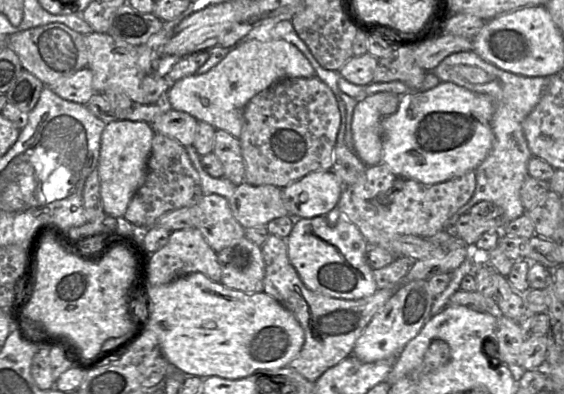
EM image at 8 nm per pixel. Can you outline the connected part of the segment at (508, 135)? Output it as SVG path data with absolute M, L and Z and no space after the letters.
M473 50L453 53L429 72L441 82L451 82L469 91L486 95L496 105L492 117L493 148L475 169L476 187L473 196L449 219L449 224L455 223L461 215L469 212L480 201L491 201L501 207L504 223L520 217L526 213L521 200L521 188L529 176L528 163L532 158L522 124L540 101L548 78L522 76L502 70L482 59Z

